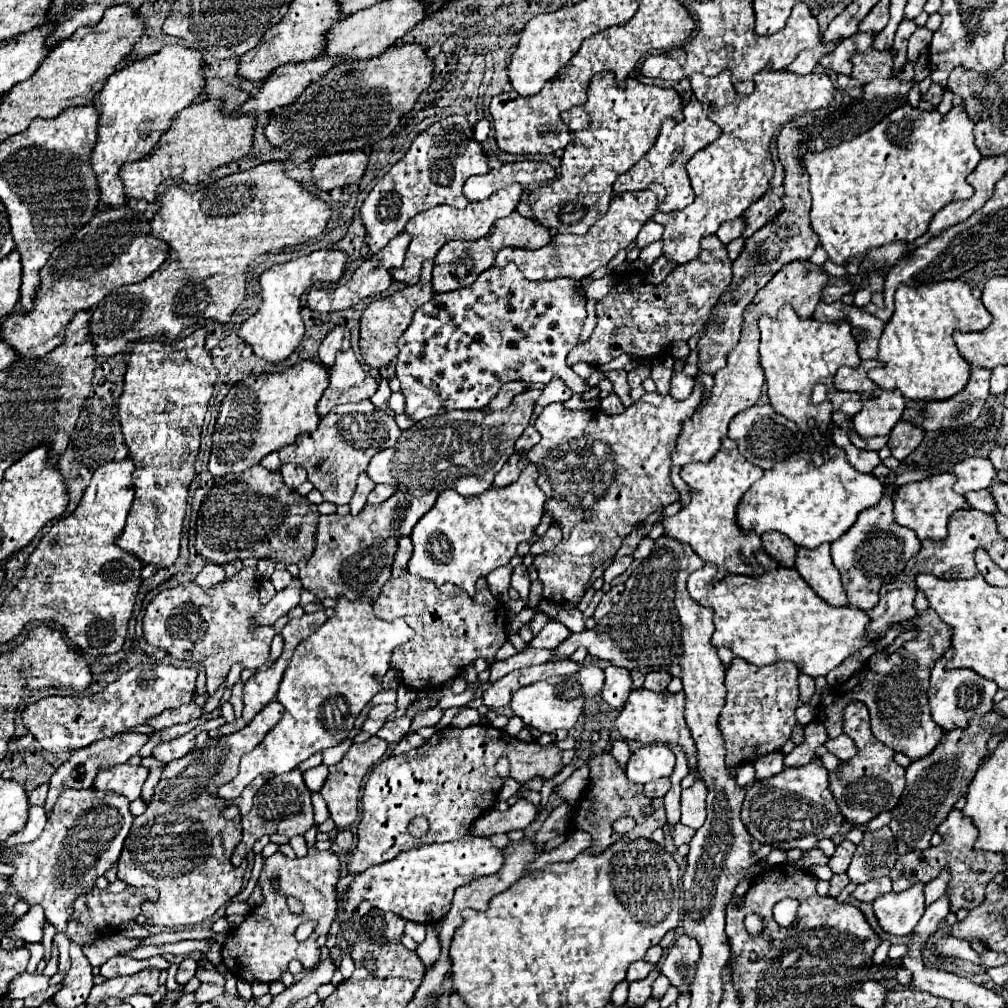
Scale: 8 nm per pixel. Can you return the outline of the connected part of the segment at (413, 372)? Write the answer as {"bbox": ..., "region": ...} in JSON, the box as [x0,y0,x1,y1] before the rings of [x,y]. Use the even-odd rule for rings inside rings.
{"bbox":[396,264,590,422],"region":[[[508,264],[504,268],[490,268],[486,270],[484,274],[480,274],[480,278],[476,278],[476,282],[468,288],[462,288],[462,290],[456,290],[452,294],[434,294],[430,302],[426,302],[424,306],[420,306],[420,310],[416,310],[414,314],[414,320],[410,324],[410,328],[400,336],[400,342],[398,342],[398,348],[400,348],[400,354],[398,354],[398,362],[396,362],[396,376],[400,380],[400,392],[404,394],[406,398],[406,416],[410,416],[414,422],[420,422],[424,418],[430,418],[430,416],[436,416],[436,414],[444,414],[444,412],[450,412],[450,410],[458,410],[458,408],[466,408],[466,410],[476,410],[476,408],[482,408],[482,406],[488,406],[492,398],[496,398],[498,390],[502,388],[502,384],[506,382],[512,382],[512,380],[526,380],[526,382],[540,382],[540,384],[548,384],[554,376],[562,378],[566,382],[568,388],[572,388],[574,392],[578,394],[584,394],[584,392],[590,392],[590,386],[566,364],[566,356],[568,352],[576,346],[578,342],[578,336],[580,336],[580,330],[582,330],[582,324],[584,324],[584,318],[586,318],[586,296],[584,296],[584,288],[580,282],[576,280],[570,280],[570,278],[556,278],[556,280],[548,280],[548,282],[530,282],[524,278],[524,274],[520,270],[516,270],[516,266]]]}

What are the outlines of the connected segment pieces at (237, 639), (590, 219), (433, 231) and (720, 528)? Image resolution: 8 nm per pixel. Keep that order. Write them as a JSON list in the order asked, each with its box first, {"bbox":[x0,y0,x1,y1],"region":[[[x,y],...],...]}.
[{"bbox":[144,568,274,696],"region":[[[242,568],[238,576],[210,590],[202,590],[194,582],[190,586],[176,586],[160,592],[146,608],[144,638],[148,644],[166,650],[176,660],[204,666],[210,696],[220,688],[222,680],[226,680],[234,662],[244,662],[246,668],[262,668],[268,664],[274,628],[260,626],[258,640],[250,634],[250,618],[262,608],[258,600],[260,584],[256,584],[254,572],[256,568]]]},{"bbox":[530,72,684,234],"region":[[[612,72],[596,74],[588,86],[586,104],[562,112],[562,122],[568,126],[572,138],[562,154],[560,176],[552,184],[542,184],[530,192],[530,208],[534,220],[546,228],[554,228],[556,232],[586,234],[588,228],[608,212],[612,200],[612,184],[616,178],[628,172],[654,146],[664,118],[674,118],[676,122],[682,122],[684,118],[682,98],[676,90],[645,85],[632,78],[627,80],[626,88],[618,88]]]},{"bbox":[392,184,522,286],"region":[[[512,184],[508,188],[498,190],[488,200],[470,202],[462,210],[452,208],[452,206],[434,206],[434,208],[422,212],[422,214],[416,214],[406,224],[406,232],[412,236],[412,240],[410,240],[410,246],[406,250],[404,264],[400,268],[392,270],[392,278],[396,282],[408,284],[408,286],[416,284],[418,278],[420,278],[420,268],[422,268],[424,260],[432,260],[436,256],[436,252],[450,240],[478,240],[478,238],[486,236],[498,218],[504,218],[504,216],[508,216],[510,212],[516,210],[516,206],[520,202],[520,194],[522,194],[522,186]]]},{"bbox":[664,438,762,574],"region":[[[724,438],[722,448],[716,452],[716,456],[710,462],[690,462],[682,468],[682,480],[690,486],[690,504],[682,508],[676,516],[664,520],[664,536],[676,538],[678,542],[690,544],[692,550],[704,560],[718,566],[718,570],[730,572],[730,574],[760,574],[760,566],[754,560],[754,552],[760,550],[760,536],[758,534],[742,534],[742,530],[736,524],[736,508],[742,498],[742,494],[762,478],[762,470],[754,464],[746,462],[736,442],[730,438]]]}]

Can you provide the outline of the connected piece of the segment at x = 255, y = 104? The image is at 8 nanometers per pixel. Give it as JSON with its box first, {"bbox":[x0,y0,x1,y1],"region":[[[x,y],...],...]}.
{"bbox":[242,56,340,112],"region":[[[322,56],[322,58],[316,58],[316,60],[310,60],[310,62],[302,62],[302,64],[286,64],[286,66],[280,66],[278,70],[274,70],[268,80],[264,80],[264,86],[258,90],[258,94],[254,94],[246,104],[242,104],[242,112],[272,112],[274,108],[282,108],[282,106],[288,106],[288,102],[294,102],[296,96],[300,96],[304,92],[304,88],[312,82],[318,82],[320,78],[324,78],[324,74],[332,68],[332,66],[338,66],[340,60],[338,58],[328,58],[328,56]]]}

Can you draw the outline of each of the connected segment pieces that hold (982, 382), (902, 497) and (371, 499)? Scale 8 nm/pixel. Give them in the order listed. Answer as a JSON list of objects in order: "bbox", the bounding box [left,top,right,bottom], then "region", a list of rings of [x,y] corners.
[{"bbox":[902,368,992,430],"region":[[[972,368],[972,374],[970,374],[966,388],[960,394],[956,394],[948,400],[942,400],[942,402],[920,402],[920,400],[912,402],[912,400],[908,400],[904,414],[902,414],[902,420],[912,422],[924,430],[942,430],[942,428],[950,428],[956,424],[968,424],[968,422],[976,420],[986,398],[988,398],[988,394],[990,394],[988,392],[990,374],[992,374],[992,370],[988,370],[988,368]]]},{"bbox":[894,474,970,540],"region":[[[936,474],[936,476],[930,476],[926,480],[920,480],[920,482],[900,486],[898,496],[894,498],[896,524],[914,530],[920,540],[944,540],[948,536],[948,518],[956,510],[970,508],[966,498],[952,490],[954,482],[956,482],[954,474]]]},{"bbox":[368,484,396,504],"region":[[[377,484],[376,488],[374,488],[374,490],[370,492],[370,496],[368,496],[368,504],[380,504],[380,502],[388,500],[396,491],[396,486],[390,486],[390,484]]]}]

